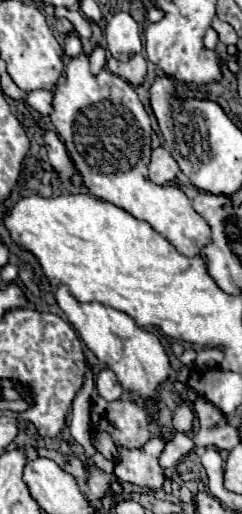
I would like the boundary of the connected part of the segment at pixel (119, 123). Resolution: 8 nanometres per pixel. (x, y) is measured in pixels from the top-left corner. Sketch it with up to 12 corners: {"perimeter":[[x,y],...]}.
{"perimeter":[[73,57],[49,117],[91,195],[179,253],[203,217],[147,177],[151,121],[135,89]]}

